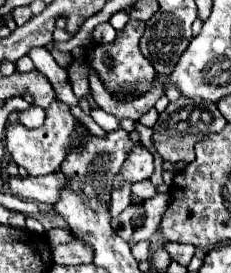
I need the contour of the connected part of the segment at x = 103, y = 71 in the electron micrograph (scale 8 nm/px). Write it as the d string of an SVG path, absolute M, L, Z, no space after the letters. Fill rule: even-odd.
M130 19L130 21L126 23L126 27L116 33L116 39L114 39L112 43L100 43L100 45L96 45L94 49L88 51L86 59L90 61L92 69L96 71L96 75L100 77L100 81L104 83L104 87L106 87L110 93L118 93L120 87L132 87L132 85L134 85L136 95L140 97L140 95L144 95L144 93L148 91L152 79L156 77L156 71L154 71L152 63L140 55L138 41L140 41L142 33L144 33L144 21ZM106 51L112 53L112 57L114 57L114 69L106 69L106 65L102 63L102 55L104 55Z

